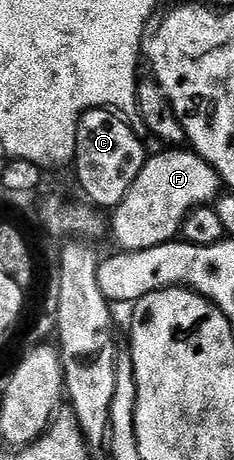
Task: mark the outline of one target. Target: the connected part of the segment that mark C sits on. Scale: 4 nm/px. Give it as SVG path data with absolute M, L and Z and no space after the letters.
M91 109L82 115L76 136L74 170L93 206L115 211L126 198L131 184L138 179L146 160L144 145L137 130L111 109Z

